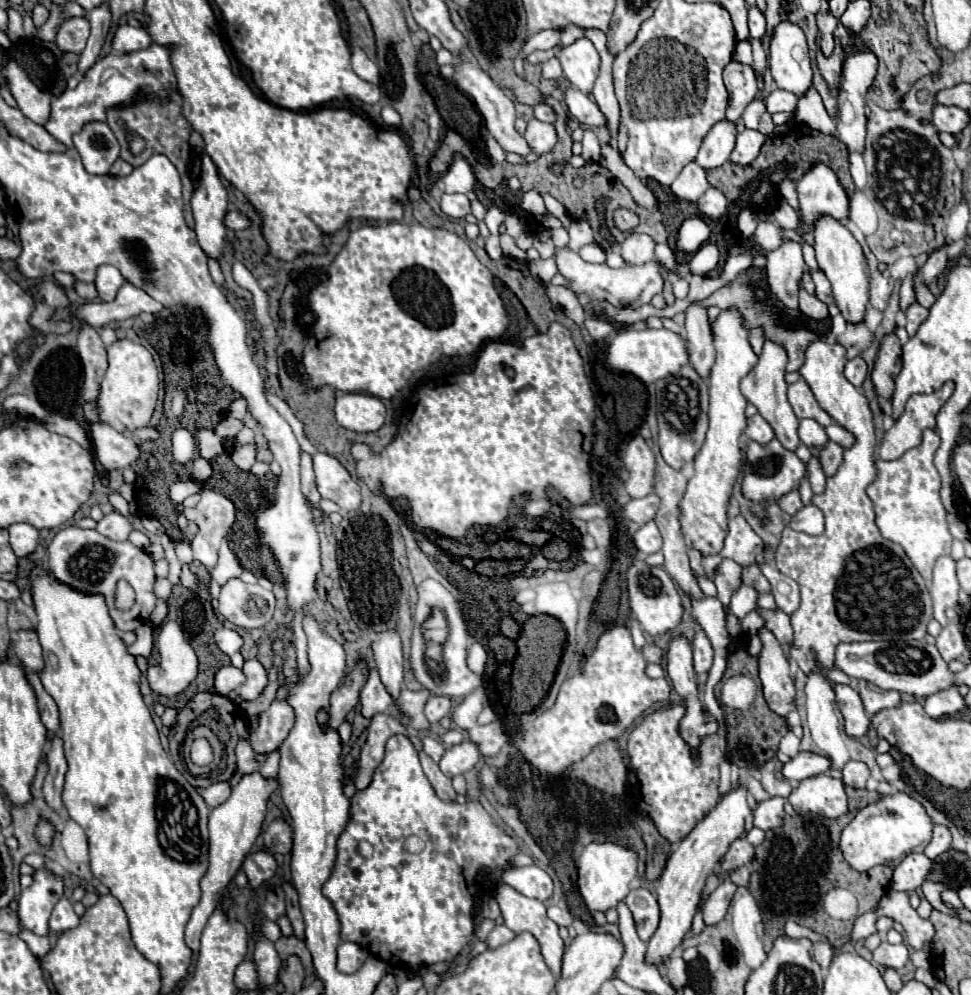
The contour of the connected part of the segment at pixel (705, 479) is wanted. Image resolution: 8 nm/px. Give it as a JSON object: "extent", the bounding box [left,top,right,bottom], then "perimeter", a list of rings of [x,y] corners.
{"extent":[679,308,757,556],"perimeter":[[[737,308],[721,310],[721,314],[711,322],[715,338],[715,364],[709,374],[709,430],[701,452],[695,456],[695,476],[687,484],[687,492],[679,504],[679,524],[681,534],[689,548],[699,550],[705,556],[719,554],[723,550],[723,540],[729,532],[729,500],[741,468],[741,436],[747,428],[747,398],[739,390],[741,378],[757,364],[757,354],[749,344],[749,330]]]}

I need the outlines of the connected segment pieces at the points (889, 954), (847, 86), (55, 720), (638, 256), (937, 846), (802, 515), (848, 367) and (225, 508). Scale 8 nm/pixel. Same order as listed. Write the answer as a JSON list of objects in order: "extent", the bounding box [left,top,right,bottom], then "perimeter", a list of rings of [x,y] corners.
[{"extent":[873,942,909,970],"perimeter":[[[881,942],[875,950],[873,950],[873,960],[881,966],[887,966],[887,968],[895,968],[895,970],[901,970],[907,960],[909,960],[909,952],[907,952],[907,946],[905,944],[889,944],[889,942]]]},{"extent":[837,50,877,152],"perimeter":[[[853,50],[843,60],[843,84],[839,90],[839,104],[837,104],[837,136],[853,150],[863,152],[865,142],[865,94],[869,86],[873,84],[873,78],[877,74],[877,58],[869,50]]]},{"extent":[25,670,59,736],"perimeter":[[[27,670],[25,674],[27,674],[27,680],[29,680],[29,684],[33,686],[33,690],[35,690],[35,694],[37,694],[37,704],[39,704],[41,720],[43,720],[43,724],[47,726],[49,736],[53,736],[53,734],[59,730],[59,710],[57,710],[57,704],[55,704],[55,700],[51,700],[51,696],[45,692],[45,688],[43,688],[37,672]]]},{"extent":[619,232,655,264],"perimeter":[[[631,232],[619,246],[619,252],[627,264],[645,264],[655,258],[655,240],[647,234]]]},{"extent":[925,824,951,860],"perimeter":[[[935,824],[933,828],[933,840],[929,842],[929,846],[925,848],[925,854],[935,860],[939,854],[947,852],[951,848],[951,830],[947,826],[941,826],[941,824]]]},{"extent":[789,504,823,536],"perimeter":[[[807,504],[791,518],[789,526],[797,532],[817,536],[823,532],[823,512],[819,512],[819,508],[815,508],[815,504]]]},{"extent":[845,358,867,388],"perimeter":[[[863,358],[847,360],[847,364],[845,364],[845,376],[847,376],[847,380],[849,380],[853,386],[861,388],[861,384],[863,384],[863,380],[865,380],[865,376],[867,376],[867,364],[865,364],[865,360],[863,360]]]},{"extent":[183,490,235,570],"perimeter":[[[203,490],[199,504],[195,508],[183,508],[183,514],[187,522],[195,522],[197,526],[197,534],[193,536],[193,558],[211,570],[217,564],[221,540],[235,522],[235,506],[227,496],[215,490]]]}]

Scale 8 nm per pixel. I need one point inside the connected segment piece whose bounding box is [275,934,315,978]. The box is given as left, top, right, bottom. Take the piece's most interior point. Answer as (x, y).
(287, 946)

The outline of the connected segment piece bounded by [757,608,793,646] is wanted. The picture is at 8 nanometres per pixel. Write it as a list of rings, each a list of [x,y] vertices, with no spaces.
[[[757,608],[757,610],[765,618],[765,626],[777,636],[777,640],[781,644],[785,644],[785,646],[791,646],[793,632],[791,632],[789,616],[785,612],[781,612],[781,610],[777,610],[777,612],[773,612],[773,610],[761,610],[761,608]]]

